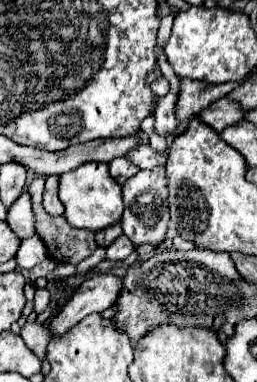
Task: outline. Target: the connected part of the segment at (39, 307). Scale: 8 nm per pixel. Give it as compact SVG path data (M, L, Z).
M36 289L36 297L34 297L34 311L42 313L50 303L50 293L48 289Z

